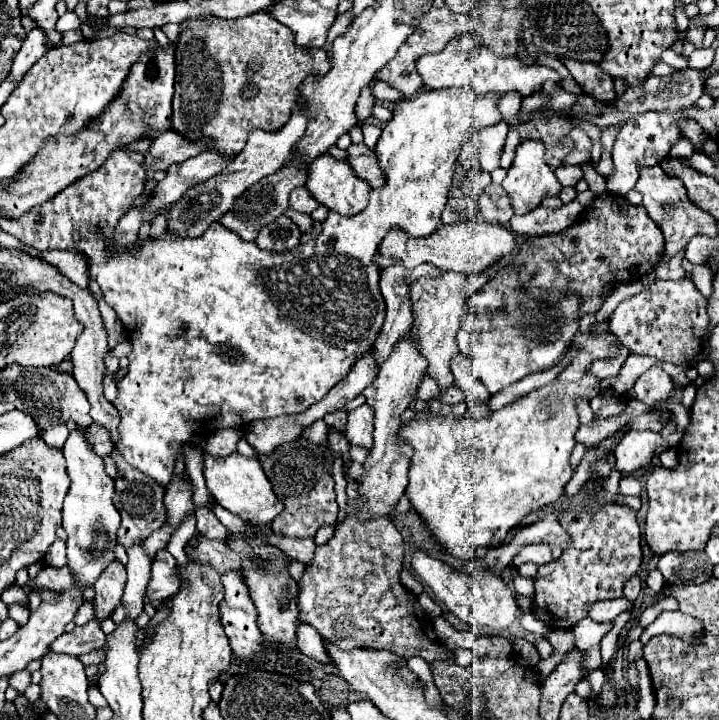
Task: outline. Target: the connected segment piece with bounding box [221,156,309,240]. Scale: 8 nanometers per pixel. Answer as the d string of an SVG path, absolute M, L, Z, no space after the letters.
M295 156L295 160L287 162L279 172L271 174L271 176L265 176L265 180L259 180L257 184L253 184L251 188L247 188L233 204L233 208L221 218L221 222L237 232L243 240L255 240L259 230L265 226L265 224L271 224L277 216L281 216L287 206L289 206L289 194L293 188L297 186L305 186L307 182L307 174L309 174L309 164L305 160L299 160L299 156Z

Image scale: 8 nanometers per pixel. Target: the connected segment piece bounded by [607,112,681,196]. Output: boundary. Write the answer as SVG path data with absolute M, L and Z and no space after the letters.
M645 112L641 114L637 120L627 122L615 142L613 148L613 164L615 164L615 172L607 178L607 190L617 194L617 196L625 196L629 190L633 190L639 170L637 164L645 164L645 166L655 166L659 164L669 150L677 144L679 140L679 128L677 128L677 120L669 118L669 116L659 116L657 112Z

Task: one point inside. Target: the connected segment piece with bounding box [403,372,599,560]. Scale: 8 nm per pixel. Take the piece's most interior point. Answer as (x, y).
(472, 480)

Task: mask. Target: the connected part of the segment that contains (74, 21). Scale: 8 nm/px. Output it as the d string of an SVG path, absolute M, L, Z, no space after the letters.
M67 10L67 12L59 18L59 22L57 22L55 28L57 28L61 34L67 32L67 30L79 30L79 28L81 28L81 18L79 18L73 10Z

